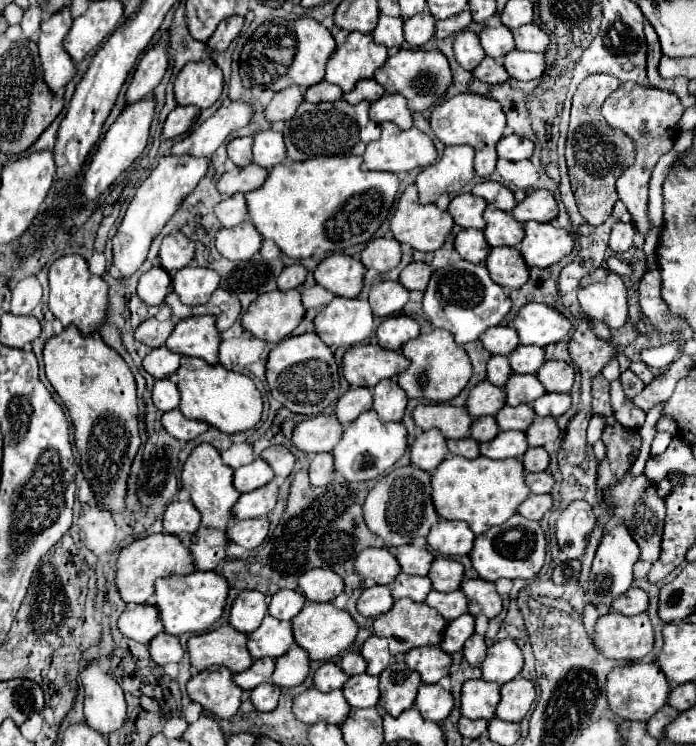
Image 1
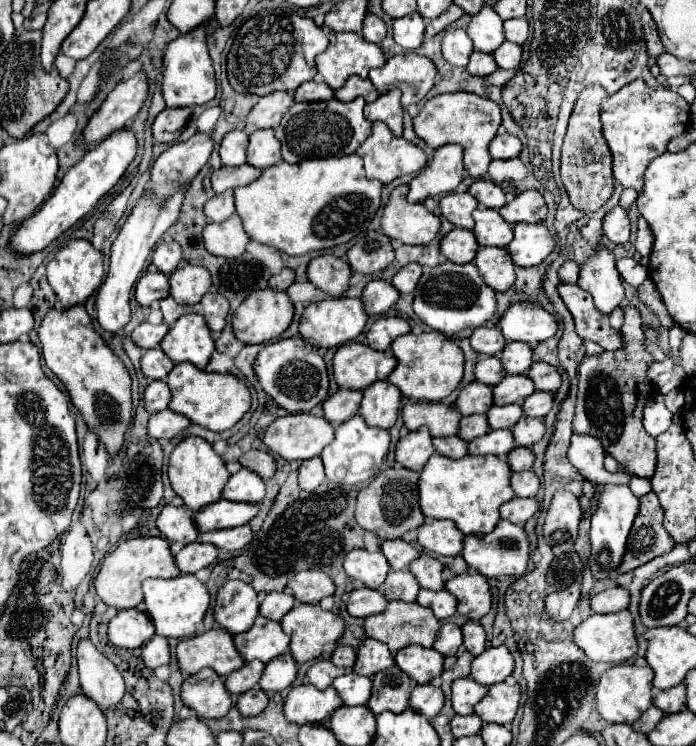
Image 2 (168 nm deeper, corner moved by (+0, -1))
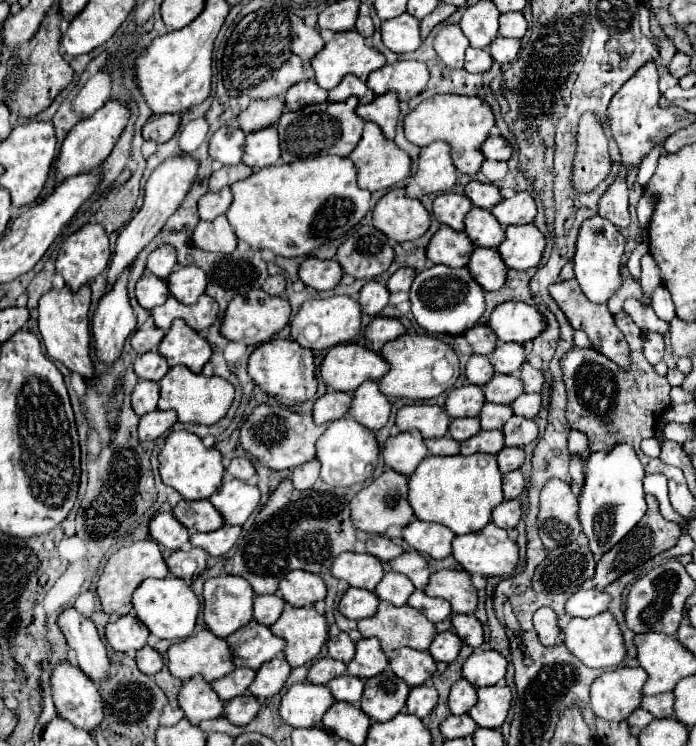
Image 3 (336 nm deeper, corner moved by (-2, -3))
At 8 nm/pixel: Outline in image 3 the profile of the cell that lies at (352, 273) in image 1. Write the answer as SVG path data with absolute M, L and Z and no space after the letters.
M306 258L300 264L298 276L306 286L310 286L310 288L314 288L318 292L326 292L326 290L332 290L340 282L342 268L340 268L340 264L336 260Z

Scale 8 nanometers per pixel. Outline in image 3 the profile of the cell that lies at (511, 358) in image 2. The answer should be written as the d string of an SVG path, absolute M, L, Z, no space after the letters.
M500 342L494 352L488 356L494 370L500 374L514 374L524 362L524 348L522 344L504 344Z

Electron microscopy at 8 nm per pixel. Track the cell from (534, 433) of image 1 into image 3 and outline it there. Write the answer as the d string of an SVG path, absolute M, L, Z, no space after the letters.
M512 416L504 428L504 444L506 446L526 446L530 444L536 436L538 436L538 426L534 420L528 418L520 418L520 416Z

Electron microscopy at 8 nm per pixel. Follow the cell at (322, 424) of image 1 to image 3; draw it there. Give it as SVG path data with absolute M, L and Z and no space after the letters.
M260 404L240 426L240 446L266 468L290 470L316 456L314 444L324 434L324 430L326 424L316 426L308 414L296 414L286 406Z

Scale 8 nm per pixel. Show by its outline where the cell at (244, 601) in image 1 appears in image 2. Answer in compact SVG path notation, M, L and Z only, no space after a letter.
M240 580L226 582L216 596L214 618L230 634L248 632L258 616L258 594L256 590Z

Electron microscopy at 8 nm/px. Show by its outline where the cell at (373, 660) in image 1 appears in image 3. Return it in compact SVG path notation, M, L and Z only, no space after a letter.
M360 638L356 642L356 654L348 664L348 674L356 678L378 676L388 666L388 658L380 648L378 638Z

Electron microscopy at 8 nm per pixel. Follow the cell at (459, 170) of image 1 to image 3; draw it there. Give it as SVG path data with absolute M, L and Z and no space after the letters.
M434 142L420 148L418 168L410 176L406 196L420 198L424 194L436 194L450 190L456 182L456 168L450 158L450 146L446 142Z

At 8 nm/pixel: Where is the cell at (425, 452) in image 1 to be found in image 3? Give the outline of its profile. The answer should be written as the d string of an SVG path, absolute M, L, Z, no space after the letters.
M410 430L390 436L384 442L382 462L386 468L410 476L416 470L416 466L426 458L426 454L428 448L424 446L422 434L418 434L418 430Z

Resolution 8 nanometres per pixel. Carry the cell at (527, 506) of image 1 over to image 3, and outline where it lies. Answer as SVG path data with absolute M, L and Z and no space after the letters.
M504 500L492 512L492 522L504 530L516 528L518 520L522 518L522 504L520 500Z

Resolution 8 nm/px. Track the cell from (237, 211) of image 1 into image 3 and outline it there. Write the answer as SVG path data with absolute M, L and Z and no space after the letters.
M222 188L220 192L208 192L198 200L198 214L200 220L214 220L216 216L224 214L232 204L232 192L230 188Z

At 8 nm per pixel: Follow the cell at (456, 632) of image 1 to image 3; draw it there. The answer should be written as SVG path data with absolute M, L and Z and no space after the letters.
M440 632L440 634L436 634L434 642L430 644L430 654L436 662L448 664L448 662L456 660L460 646L462 646L462 640L454 632Z

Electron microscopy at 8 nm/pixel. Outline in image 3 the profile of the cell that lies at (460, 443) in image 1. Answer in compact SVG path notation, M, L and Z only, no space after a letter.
M444 436L444 438L428 438L424 440L426 448L430 450L430 454L442 454L442 456L454 456L460 452L460 444L450 438L450 436Z

